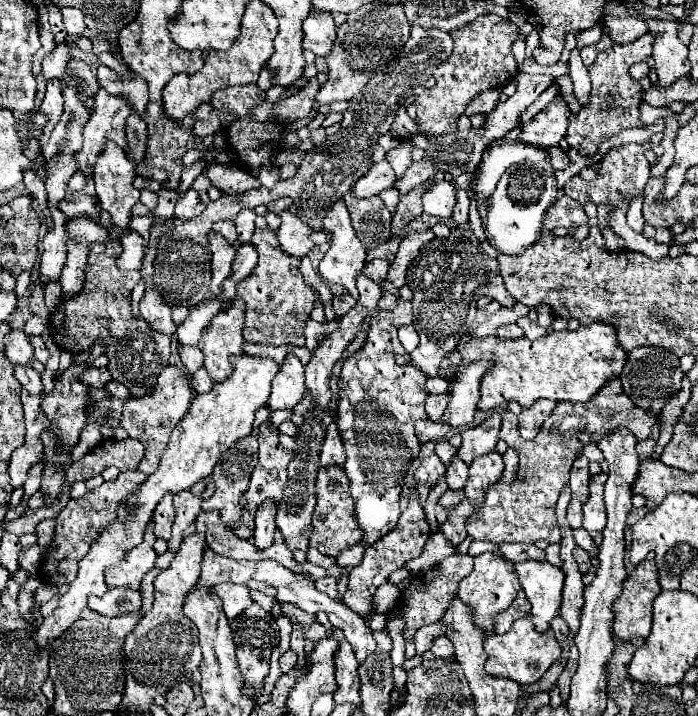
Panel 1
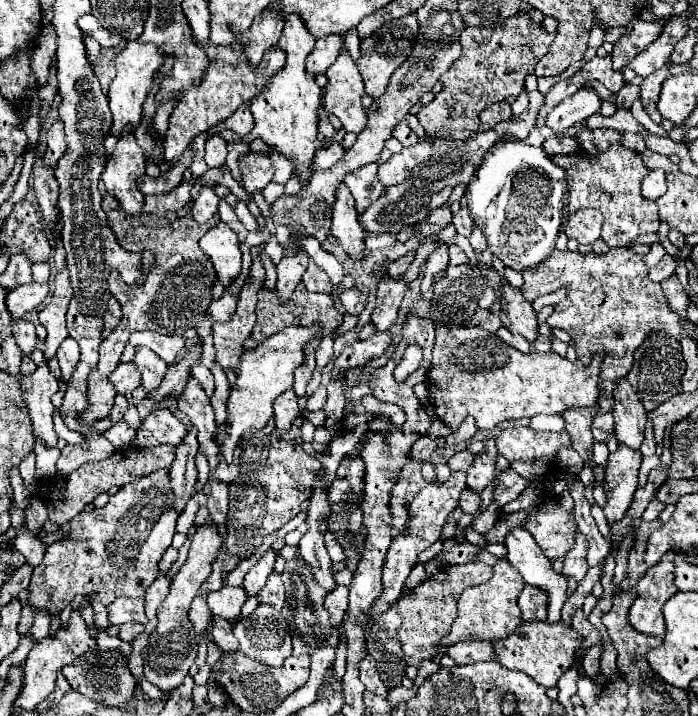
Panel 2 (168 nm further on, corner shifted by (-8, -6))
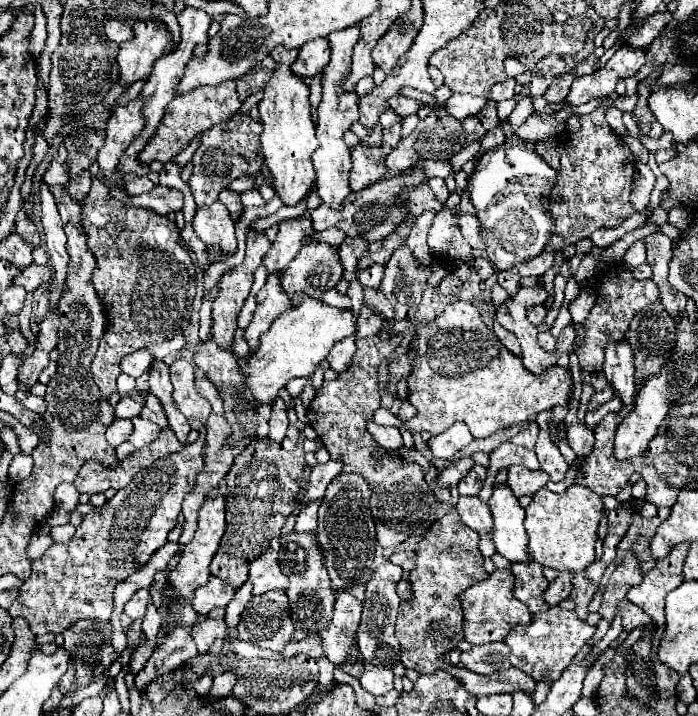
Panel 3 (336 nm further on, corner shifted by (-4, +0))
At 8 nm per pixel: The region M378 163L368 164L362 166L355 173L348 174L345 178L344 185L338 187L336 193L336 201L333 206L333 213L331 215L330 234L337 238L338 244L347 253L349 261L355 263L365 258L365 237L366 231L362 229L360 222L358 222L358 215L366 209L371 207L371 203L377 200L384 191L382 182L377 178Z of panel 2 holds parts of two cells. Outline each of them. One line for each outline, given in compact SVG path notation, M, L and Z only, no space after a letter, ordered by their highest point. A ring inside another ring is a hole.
M378 163L362 166L355 173L348 174L344 181L344 186L349 188L355 202L355 209L362 213L366 207L371 207L371 203L377 200L384 191L382 182L377 178Z
M344 185L338 187L331 215L330 234L347 253L349 261L355 263L365 258L366 231L358 222L353 195Z

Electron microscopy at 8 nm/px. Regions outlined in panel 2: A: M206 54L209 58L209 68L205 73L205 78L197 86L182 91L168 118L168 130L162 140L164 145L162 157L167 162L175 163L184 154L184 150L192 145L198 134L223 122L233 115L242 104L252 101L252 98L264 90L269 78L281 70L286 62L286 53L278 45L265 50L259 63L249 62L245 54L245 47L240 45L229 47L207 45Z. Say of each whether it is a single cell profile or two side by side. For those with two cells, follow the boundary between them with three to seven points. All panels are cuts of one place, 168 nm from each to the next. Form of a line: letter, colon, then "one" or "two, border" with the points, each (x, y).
A: one

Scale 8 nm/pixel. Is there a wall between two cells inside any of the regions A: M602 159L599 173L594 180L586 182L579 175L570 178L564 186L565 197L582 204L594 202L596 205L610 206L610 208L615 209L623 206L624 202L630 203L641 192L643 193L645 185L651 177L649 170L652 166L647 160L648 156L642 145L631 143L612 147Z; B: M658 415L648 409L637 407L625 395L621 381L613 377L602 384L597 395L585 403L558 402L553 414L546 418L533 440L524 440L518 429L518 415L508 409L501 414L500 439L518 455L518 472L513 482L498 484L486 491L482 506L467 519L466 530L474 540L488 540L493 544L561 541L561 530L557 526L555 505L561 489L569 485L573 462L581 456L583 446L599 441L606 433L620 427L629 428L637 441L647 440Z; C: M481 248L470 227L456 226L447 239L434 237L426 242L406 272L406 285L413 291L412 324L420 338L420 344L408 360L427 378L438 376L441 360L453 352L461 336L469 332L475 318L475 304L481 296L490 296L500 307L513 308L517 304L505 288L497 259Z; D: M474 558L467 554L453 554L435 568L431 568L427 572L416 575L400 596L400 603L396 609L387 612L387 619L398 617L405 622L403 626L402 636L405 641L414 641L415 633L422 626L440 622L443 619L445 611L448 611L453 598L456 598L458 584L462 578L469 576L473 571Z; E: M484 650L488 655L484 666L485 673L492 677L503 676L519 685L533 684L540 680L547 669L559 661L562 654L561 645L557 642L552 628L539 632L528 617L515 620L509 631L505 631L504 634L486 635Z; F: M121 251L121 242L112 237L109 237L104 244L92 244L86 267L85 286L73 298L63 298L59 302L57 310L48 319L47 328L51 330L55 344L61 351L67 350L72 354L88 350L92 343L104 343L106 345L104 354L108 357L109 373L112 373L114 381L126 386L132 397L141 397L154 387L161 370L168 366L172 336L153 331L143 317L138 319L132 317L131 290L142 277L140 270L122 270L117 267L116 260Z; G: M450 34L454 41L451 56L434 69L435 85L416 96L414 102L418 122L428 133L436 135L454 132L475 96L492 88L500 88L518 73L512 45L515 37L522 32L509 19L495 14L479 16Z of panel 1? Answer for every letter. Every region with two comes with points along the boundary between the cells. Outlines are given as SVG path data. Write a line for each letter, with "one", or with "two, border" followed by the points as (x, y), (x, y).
A: one
B: one
C: one
D: one
E: one
F: one
G: one

